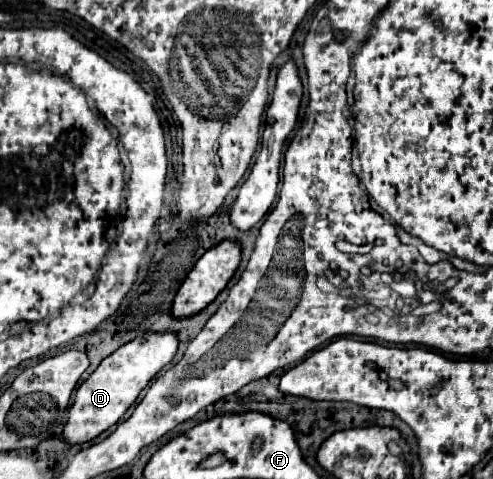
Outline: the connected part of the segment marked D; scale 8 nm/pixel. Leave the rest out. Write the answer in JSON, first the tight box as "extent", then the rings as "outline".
{"extent":[63,332,179,444],"outline":[[[161,332],[161,334],[149,334],[147,338],[135,338],[121,348],[117,348],[113,354],[109,354],[99,368],[77,388],[77,396],[73,406],[67,414],[67,424],[63,430],[63,438],[69,444],[81,444],[87,440],[93,440],[113,424],[129,410],[129,406],[137,400],[139,392],[157,376],[159,370],[163,370],[173,356],[177,354],[179,338],[173,332]]]}

